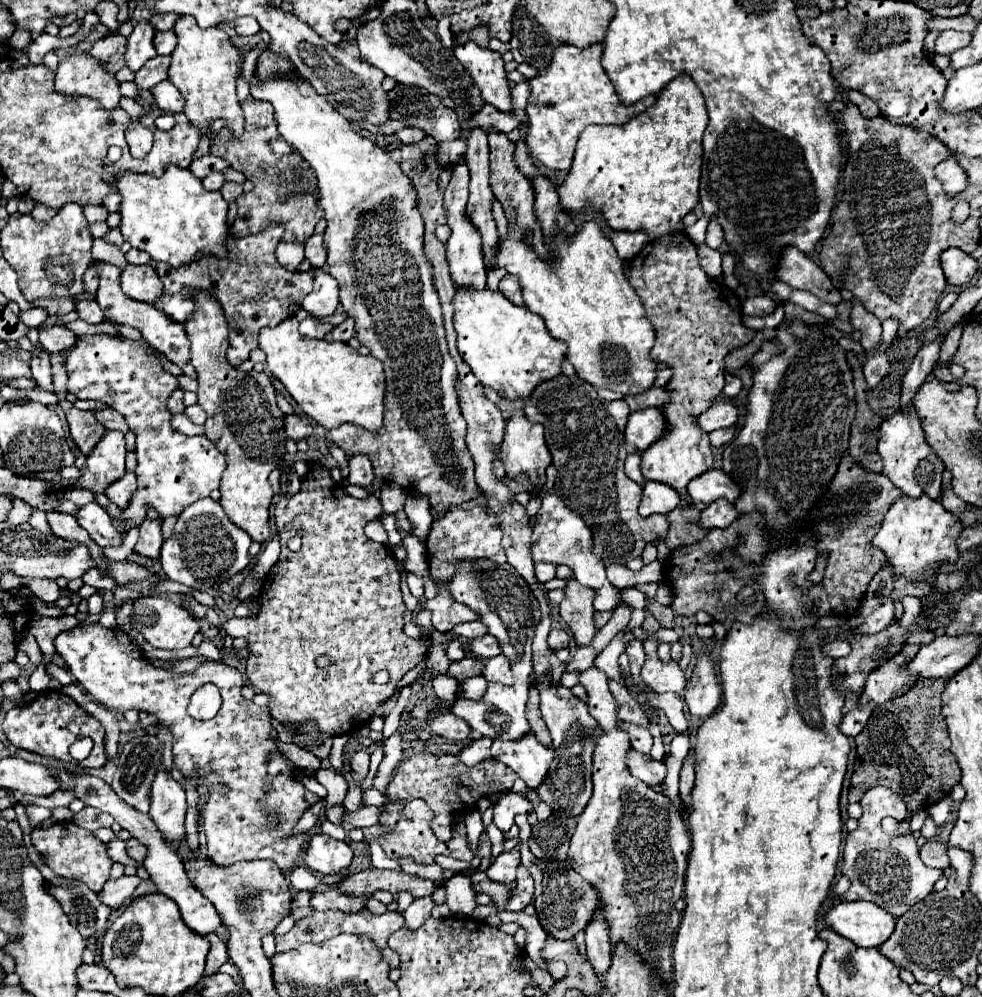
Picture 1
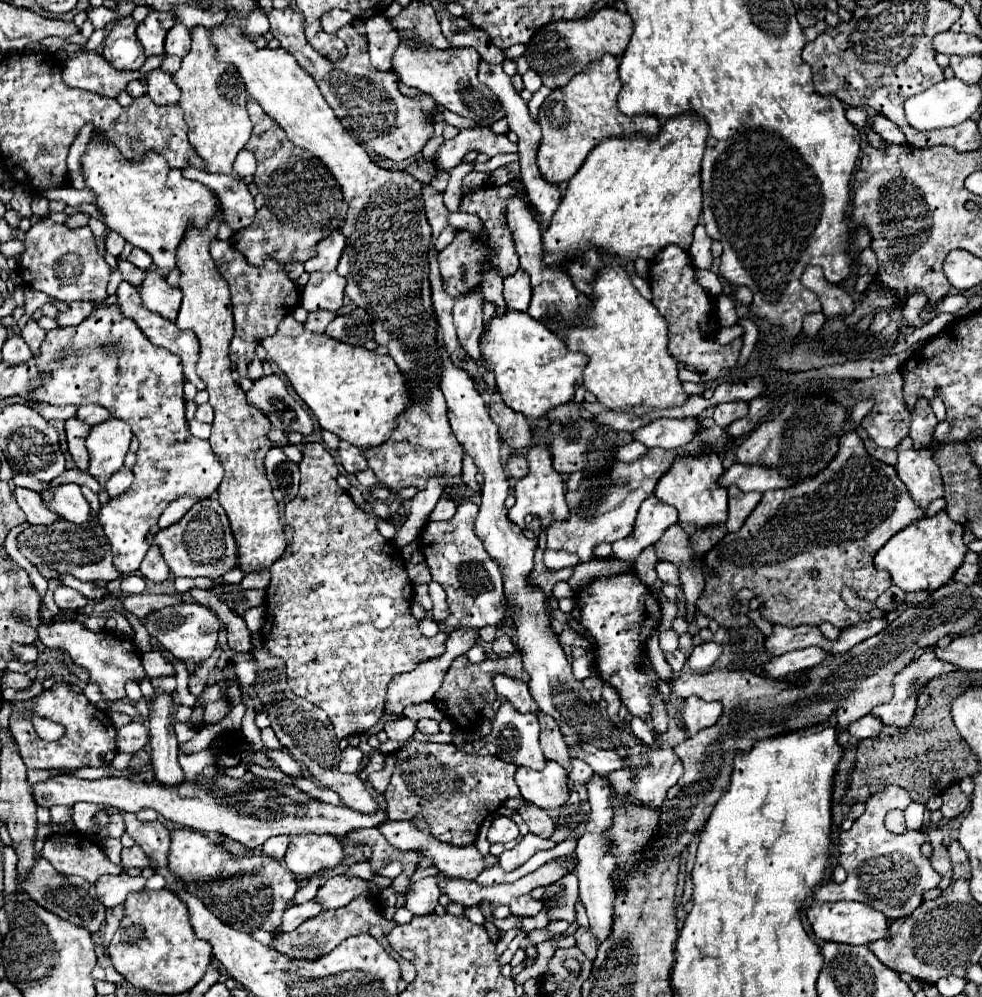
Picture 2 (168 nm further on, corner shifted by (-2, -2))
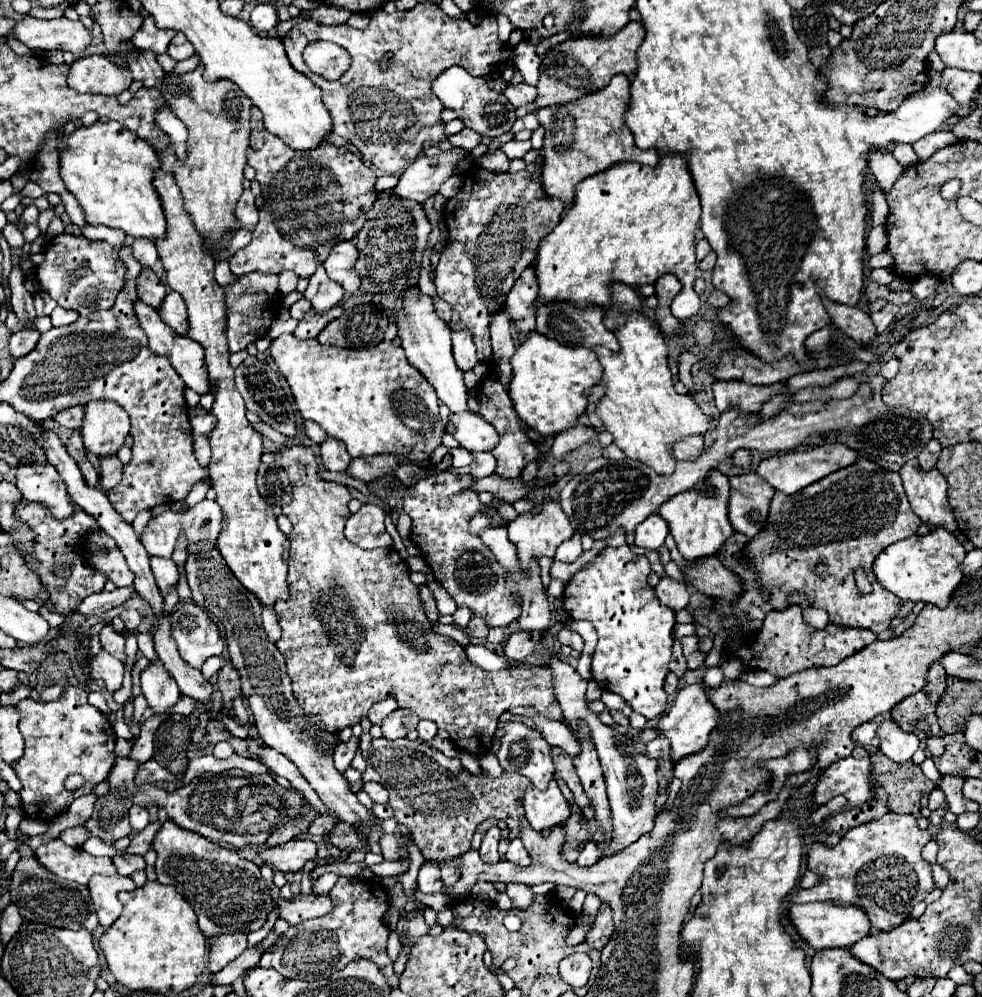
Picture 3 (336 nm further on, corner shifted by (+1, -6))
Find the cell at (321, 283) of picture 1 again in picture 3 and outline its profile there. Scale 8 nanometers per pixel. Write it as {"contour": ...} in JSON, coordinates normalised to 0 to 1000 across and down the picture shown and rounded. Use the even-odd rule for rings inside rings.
{"contour":[[[325,268],[321,272],[321,276],[315,278],[315,286],[309,296],[321,312],[329,314],[329,312],[335,312],[337,308],[345,306],[349,300],[349,294],[351,294],[349,288],[345,284],[341,284],[339,280],[335,280],[331,270]]]}

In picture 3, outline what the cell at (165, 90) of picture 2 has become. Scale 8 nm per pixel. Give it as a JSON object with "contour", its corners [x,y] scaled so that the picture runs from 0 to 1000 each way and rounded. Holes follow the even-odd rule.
{"contour":[[[142,51],[142,57],[137,61],[131,63],[131,69],[135,73],[137,81],[144,81],[150,89],[162,89],[166,83],[166,69],[162,67],[162,63],[158,61],[158,55],[154,55],[154,51]]]}

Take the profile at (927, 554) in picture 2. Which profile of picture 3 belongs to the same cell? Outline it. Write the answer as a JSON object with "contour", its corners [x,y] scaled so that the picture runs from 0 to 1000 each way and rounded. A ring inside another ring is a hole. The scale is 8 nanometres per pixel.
{"contour":[[[960,529],[950,531],[944,537],[930,537],[926,541],[918,541],[907,549],[899,551],[889,565],[889,573],[893,583],[911,595],[915,601],[924,603],[940,603],[954,609],[962,609],[970,591],[981,581],[977,567],[983,559],[981,547]]]}

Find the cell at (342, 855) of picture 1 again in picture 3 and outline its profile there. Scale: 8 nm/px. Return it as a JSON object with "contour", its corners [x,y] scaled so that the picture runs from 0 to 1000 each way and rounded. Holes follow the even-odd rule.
{"contour":[[[298,842],[282,850],[252,850],[252,854],[243,854],[247,862],[256,862],[262,868],[274,866],[280,874],[288,876],[302,876],[307,874],[315,864],[323,862],[323,848],[315,842]]]}

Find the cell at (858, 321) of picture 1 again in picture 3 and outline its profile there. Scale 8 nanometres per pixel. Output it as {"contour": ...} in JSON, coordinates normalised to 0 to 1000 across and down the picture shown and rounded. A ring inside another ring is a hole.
{"contour":[[[895,312],[895,314],[889,314],[887,320],[889,320],[891,328],[893,328],[893,334],[897,334],[897,332],[909,322],[909,314],[905,314],[905,312]]]}

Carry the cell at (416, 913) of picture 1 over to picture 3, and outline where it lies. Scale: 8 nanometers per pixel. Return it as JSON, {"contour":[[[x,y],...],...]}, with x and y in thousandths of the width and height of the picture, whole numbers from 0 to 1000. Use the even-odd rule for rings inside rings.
{"contour":[[[433,866],[427,872],[425,894],[429,894],[429,896],[447,896],[449,892],[451,892],[451,886],[449,886],[447,870],[443,870],[441,866]]]}

